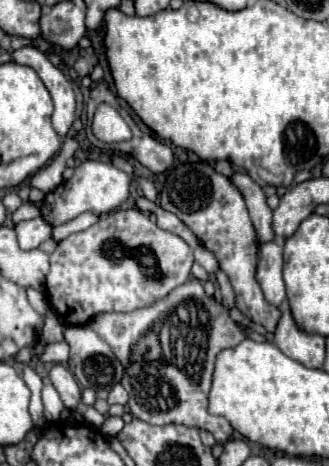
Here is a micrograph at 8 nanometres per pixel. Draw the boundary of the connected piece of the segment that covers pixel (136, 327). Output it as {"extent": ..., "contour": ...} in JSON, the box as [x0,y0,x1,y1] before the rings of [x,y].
{"extent":[90,280,266,444],"contour":[[[188,280],[186,284],[172,290],[166,298],[156,300],[150,306],[138,308],[136,312],[106,312],[96,314],[90,320],[90,326],[100,334],[102,340],[110,344],[116,358],[124,366],[124,378],[122,386],[130,394],[130,410],[136,418],[148,422],[148,424],[184,424],[184,426],[196,426],[200,430],[208,430],[214,434],[216,442],[226,444],[232,436],[232,426],[228,420],[220,416],[208,414],[208,392],[210,392],[210,376],[214,372],[214,360],[220,350],[234,348],[244,338],[254,338],[258,342],[264,342],[266,338],[254,330],[244,330],[238,326],[230,314],[228,308],[224,308],[220,302],[204,294],[204,288],[198,280]]]}

